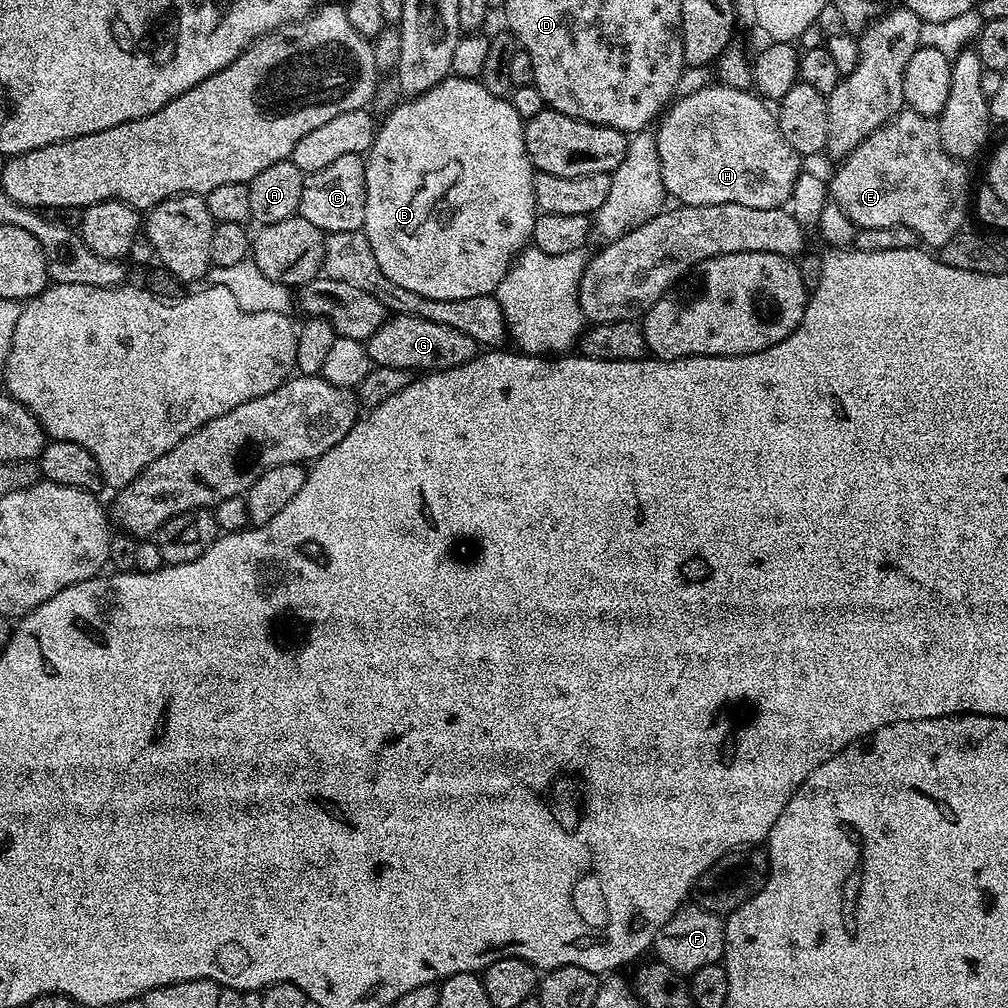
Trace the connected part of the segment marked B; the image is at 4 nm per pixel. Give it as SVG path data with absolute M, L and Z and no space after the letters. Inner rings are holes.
M451 74L438 82L438 86L403 102L405 104L398 105L382 120L377 127L372 148L366 153L366 222L362 230L370 242L370 250L374 250L374 258L378 258L378 266L382 266L382 274L386 274L390 282L395 282L405 290L414 290L414 294L422 294L422 298L457 300L491 296L508 273L512 261L529 247L538 215L532 181L534 169L524 141L524 121L521 120L518 110L514 110L511 99L490 94L490 90L486 90L479 79L467 80Z

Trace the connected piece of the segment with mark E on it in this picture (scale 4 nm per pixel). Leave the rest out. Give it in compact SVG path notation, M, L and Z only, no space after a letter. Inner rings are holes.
M901 110L900 113L894 118L890 118L878 130L874 130L874 134L870 134L870 138L863 140L849 156L845 156L835 167L836 173L833 174L832 178L830 177L831 203L837 204L855 222L857 229L878 226L910 226L910 230L914 230L914 234L918 234L921 245L927 246L932 250L939 250L942 246L946 246L946 242L950 242L950 238L954 238L962 231L965 227L964 219L970 216L969 165L963 160L956 160L950 154L946 154L946 150L942 146L942 138L940 137L937 121L931 116L923 116L911 110Z

